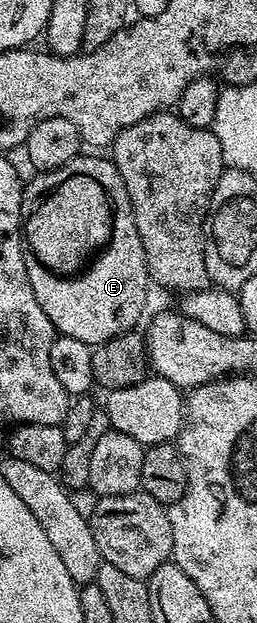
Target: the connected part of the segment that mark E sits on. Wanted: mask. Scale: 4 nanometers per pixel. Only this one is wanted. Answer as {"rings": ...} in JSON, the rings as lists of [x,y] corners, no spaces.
{"rings":[[[79,153],[74,156],[76,167],[98,175],[100,183],[104,183],[110,189],[110,195],[118,211],[114,247],[124,247],[118,253],[114,251],[114,255],[120,257],[112,257],[112,231],[110,231],[102,243],[98,243],[92,251],[86,253],[92,273],[88,273],[82,281],[58,285],[56,279],[52,279],[46,271],[42,271],[42,267],[36,265],[36,261],[24,259],[24,265],[28,269],[28,281],[32,285],[32,293],[36,301],[40,301],[40,309],[48,313],[48,321],[52,321],[55,332],[58,335],[76,337],[76,341],[97,345],[109,341],[115,335],[133,332],[138,327],[137,323],[143,322],[142,314],[146,311],[146,286],[151,286],[152,280],[150,272],[146,270],[144,245],[136,229],[128,189],[116,169],[113,158],[106,156],[105,159],[102,156],[105,154],[102,153],[86,154],[90,155]]]}

